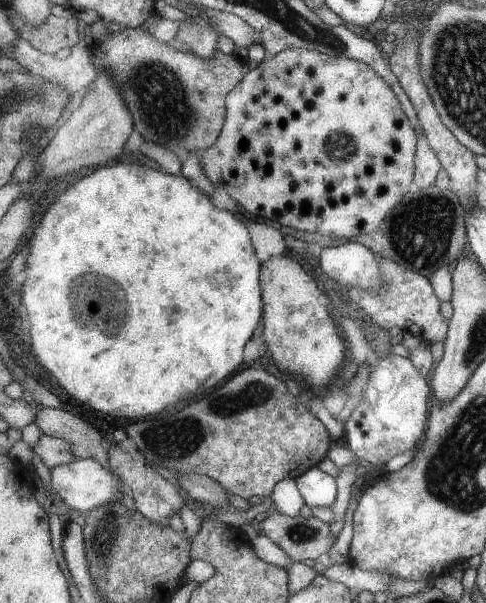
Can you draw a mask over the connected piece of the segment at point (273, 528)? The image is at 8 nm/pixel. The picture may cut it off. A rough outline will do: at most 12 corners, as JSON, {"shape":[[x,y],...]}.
{"shape":[[273,512],[261,535],[291,563],[315,561],[336,542],[330,524]]}

